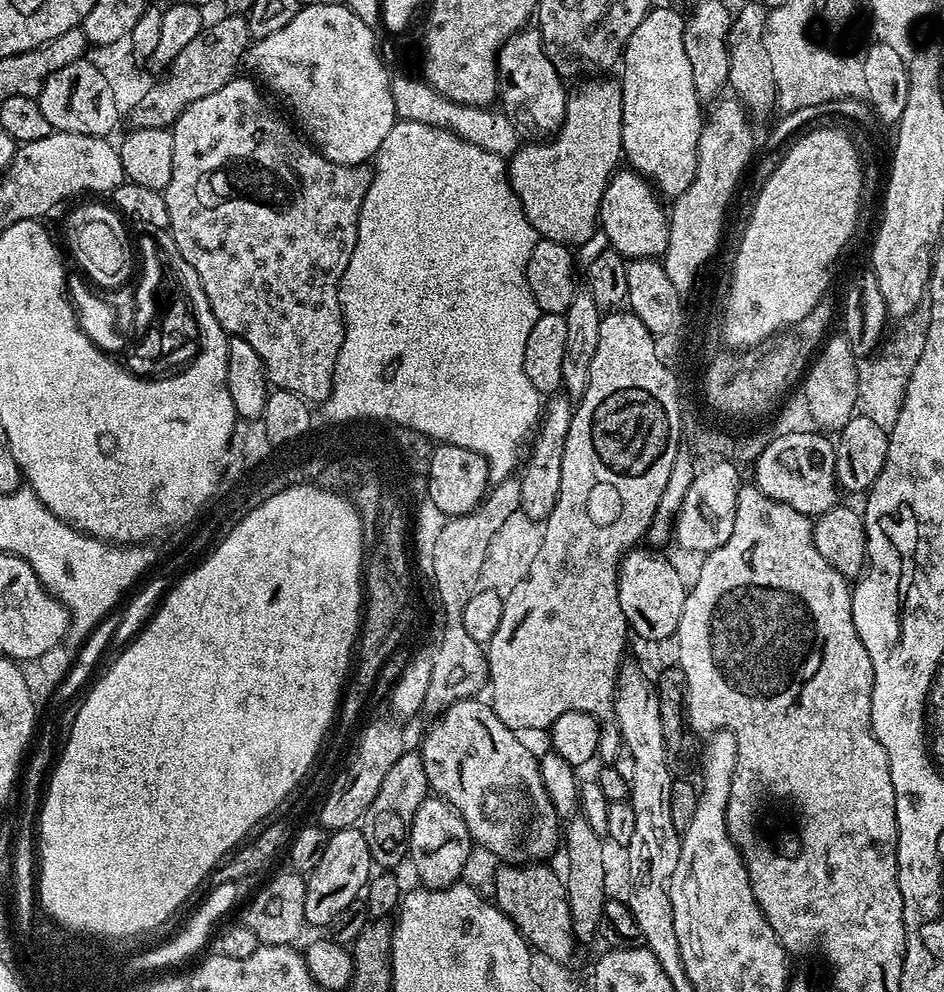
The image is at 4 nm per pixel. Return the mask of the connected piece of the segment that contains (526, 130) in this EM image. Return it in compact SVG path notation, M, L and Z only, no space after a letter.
M528 31L516 32L496 55L498 104L521 137L552 138L563 126L570 92L564 89L565 77L554 70L554 62L546 54L539 31Z

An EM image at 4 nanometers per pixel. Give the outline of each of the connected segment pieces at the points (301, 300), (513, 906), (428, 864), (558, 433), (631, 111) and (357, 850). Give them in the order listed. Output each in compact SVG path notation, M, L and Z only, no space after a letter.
M252 96L252 100L244 100L244 104L252 104L252 116L248 116L248 124L240 128L240 140L236 140L232 148L236 148L236 156L240 156L240 160L248 160L248 164L260 164L260 160L272 160L272 172L264 172L264 168L260 168L260 172L220 172L220 164L224 164L224 160L220 160L216 152L208 156L208 164L200 164L200 160L192 160L192 156L196 156L196 132L204 132L204 128L200 128L200 120L204 120L204 112L208 112L208 104L212 104L212 100L202 98L186 106L170 128L174 138L174 174L170 174L170 182L163 190L166 210L170 210L167 231L172 232L172 240L176 243L173 244L175 251L180 252L182 258L190 262L190 266L194 266L194 271L202 282L202 290L206 290L206 298L210 298L210 310L214 310L214 318L218 318L221 329L229 336L246 338L246 342L254 346L254 351L257 352L258 358L262 358L264 368L268 371L269 381L276 388L298 394L303 400L309 402L315 402L315 400L323 402L328 399L332 389L334 366L338 362L338 350L342 350L344 337L340 283L342 274L350 262L350 254L354 254L354 242L358 238L358 214L362 210L366 190L372 181L373 169L368 166L330 162L321 152L316 151L307 139L299 135L296 137L292 133L293 125L291 123L288 125L279 111L274 116L264 116L264 112L256 108L256 96Z
M544 862L530 864L501 863L495 870L494 903L505 912L524 934L524 939L535 951L550 958L570 961L572 951L578 947L574 926L570 918L570 902L561 873Z
M432 794L422 801L417 813L414 814L413 824L410 826L407 846L407 859L412 859L416 872L420 875L419 883L426 888L448 888L457 883L463 874L463 867L474 847L474 841L462 814L458 809L449 804L447 800Z
M567 395L547 397L542 408L538 427L531 441L532 453L527 453L522 471L519 473L521 484L521 504L519 511L525 512L531 520L541 522L547 520L550 510L554 510L554 502L558 502L558 486L562 486L562 450L566 450L566 434L570 430L570 422L574 404Z
M653 7L630 34L622 57L623 155L664 198L680 196L694 182L700 131L704 129L702 101L696 97L690 58L686 58L685 23L685 17L674 9Z
M359 827L338 828L329 835L326 842L326 851L322 853L322 859L318 866L314 866L312 872L306 876L306 918L308 924L331 925L333 921L338 920L356 903L355 900L361 899L362 893L367 889L369 880L374 875L374 863L372 861L370 846L367 845L366 838L363 836Z

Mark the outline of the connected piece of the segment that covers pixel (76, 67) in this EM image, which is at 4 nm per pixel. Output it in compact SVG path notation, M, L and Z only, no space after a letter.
M87 58L70 62L70 66L62 66L62 70L54 70L54 74L46 78L38 99L46 122L50 122L52 129L58 132L108 138L122 117L105 75Z

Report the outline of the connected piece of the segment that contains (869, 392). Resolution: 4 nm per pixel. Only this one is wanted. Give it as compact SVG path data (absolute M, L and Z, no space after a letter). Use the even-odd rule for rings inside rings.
M905 318L896 326L896 334L891 338L886 348L881 349L880 355L872 363L864 360L859 363L859 394L856 396L856 411L859 416L868 416L874 422L891 426L896 424L899 414L899 401L904 400L906 386L909 384L910 374L925 350L927 321L920 318ZM886 384L897 384L896 389L884 388Z

